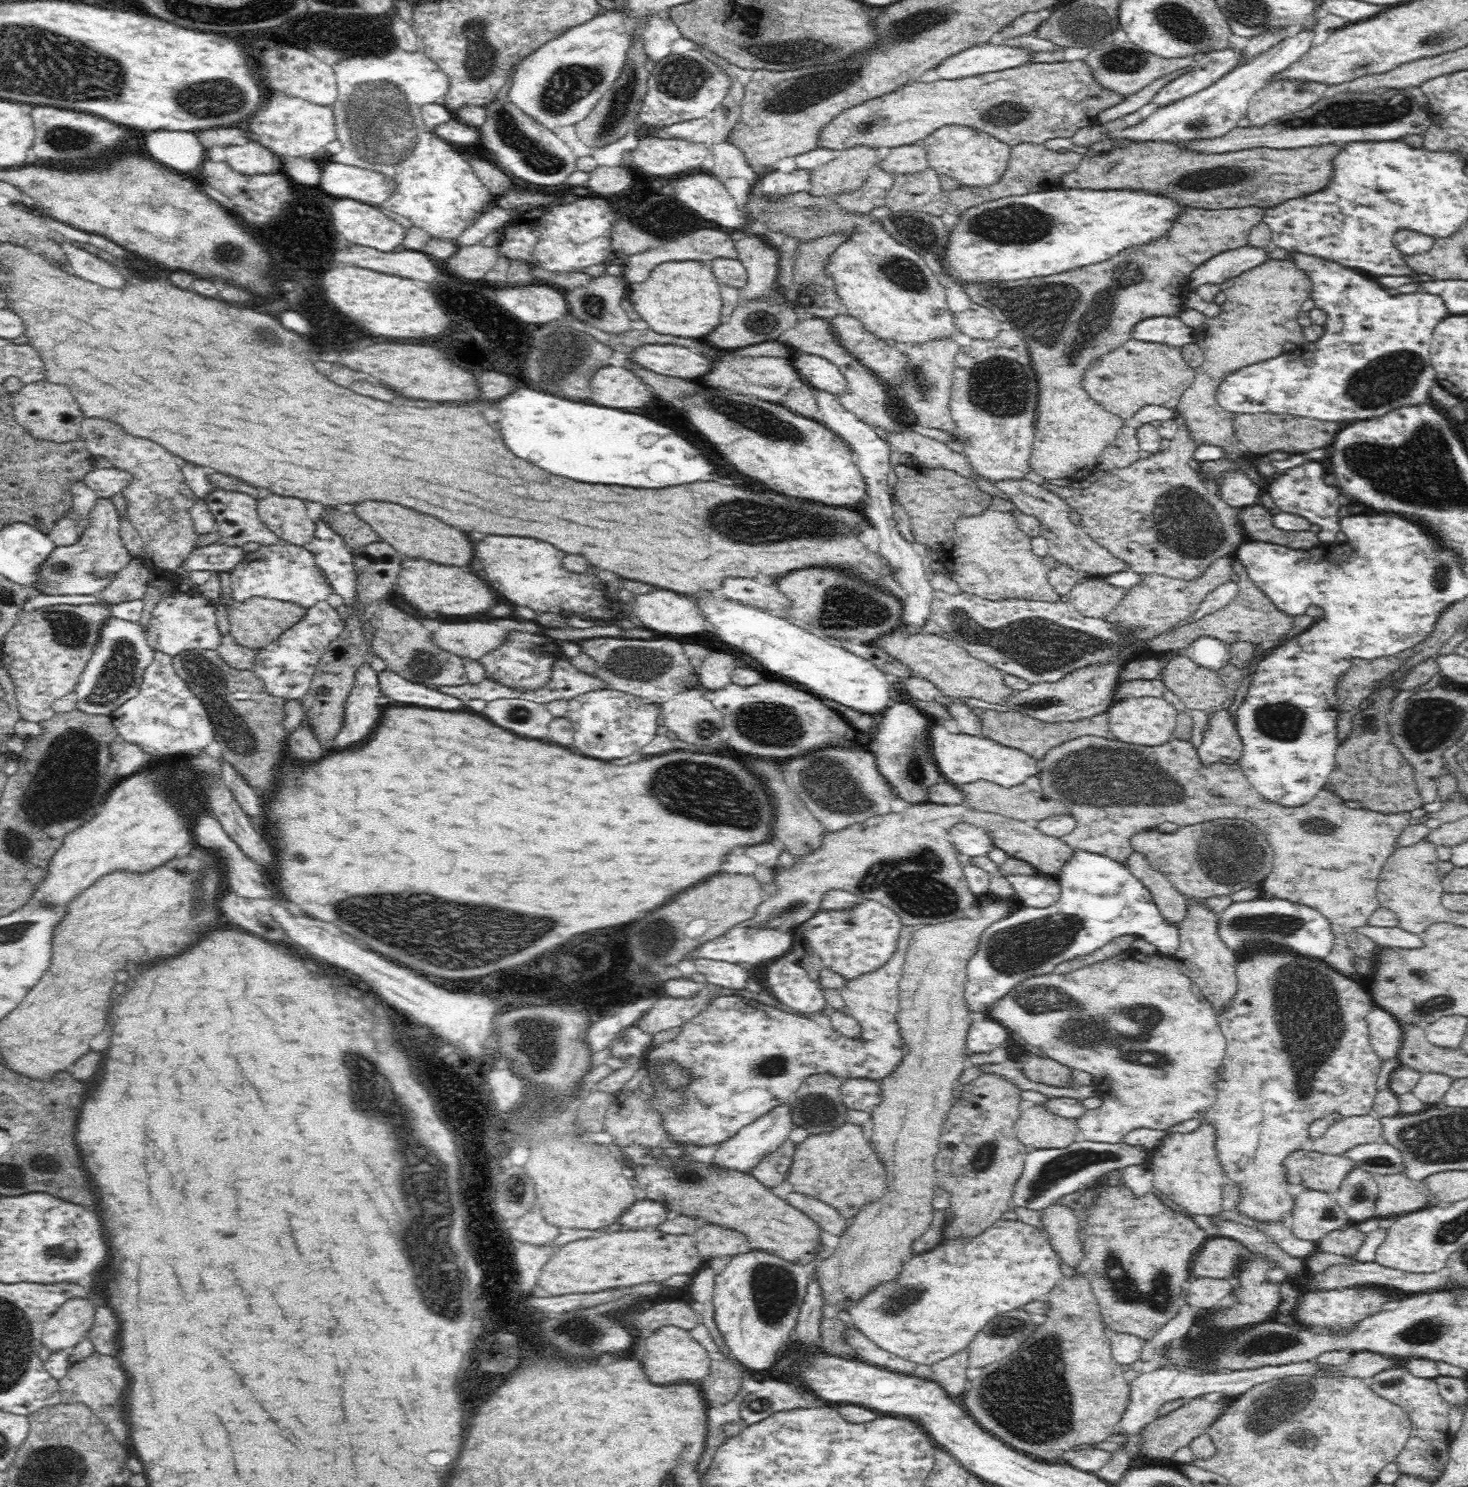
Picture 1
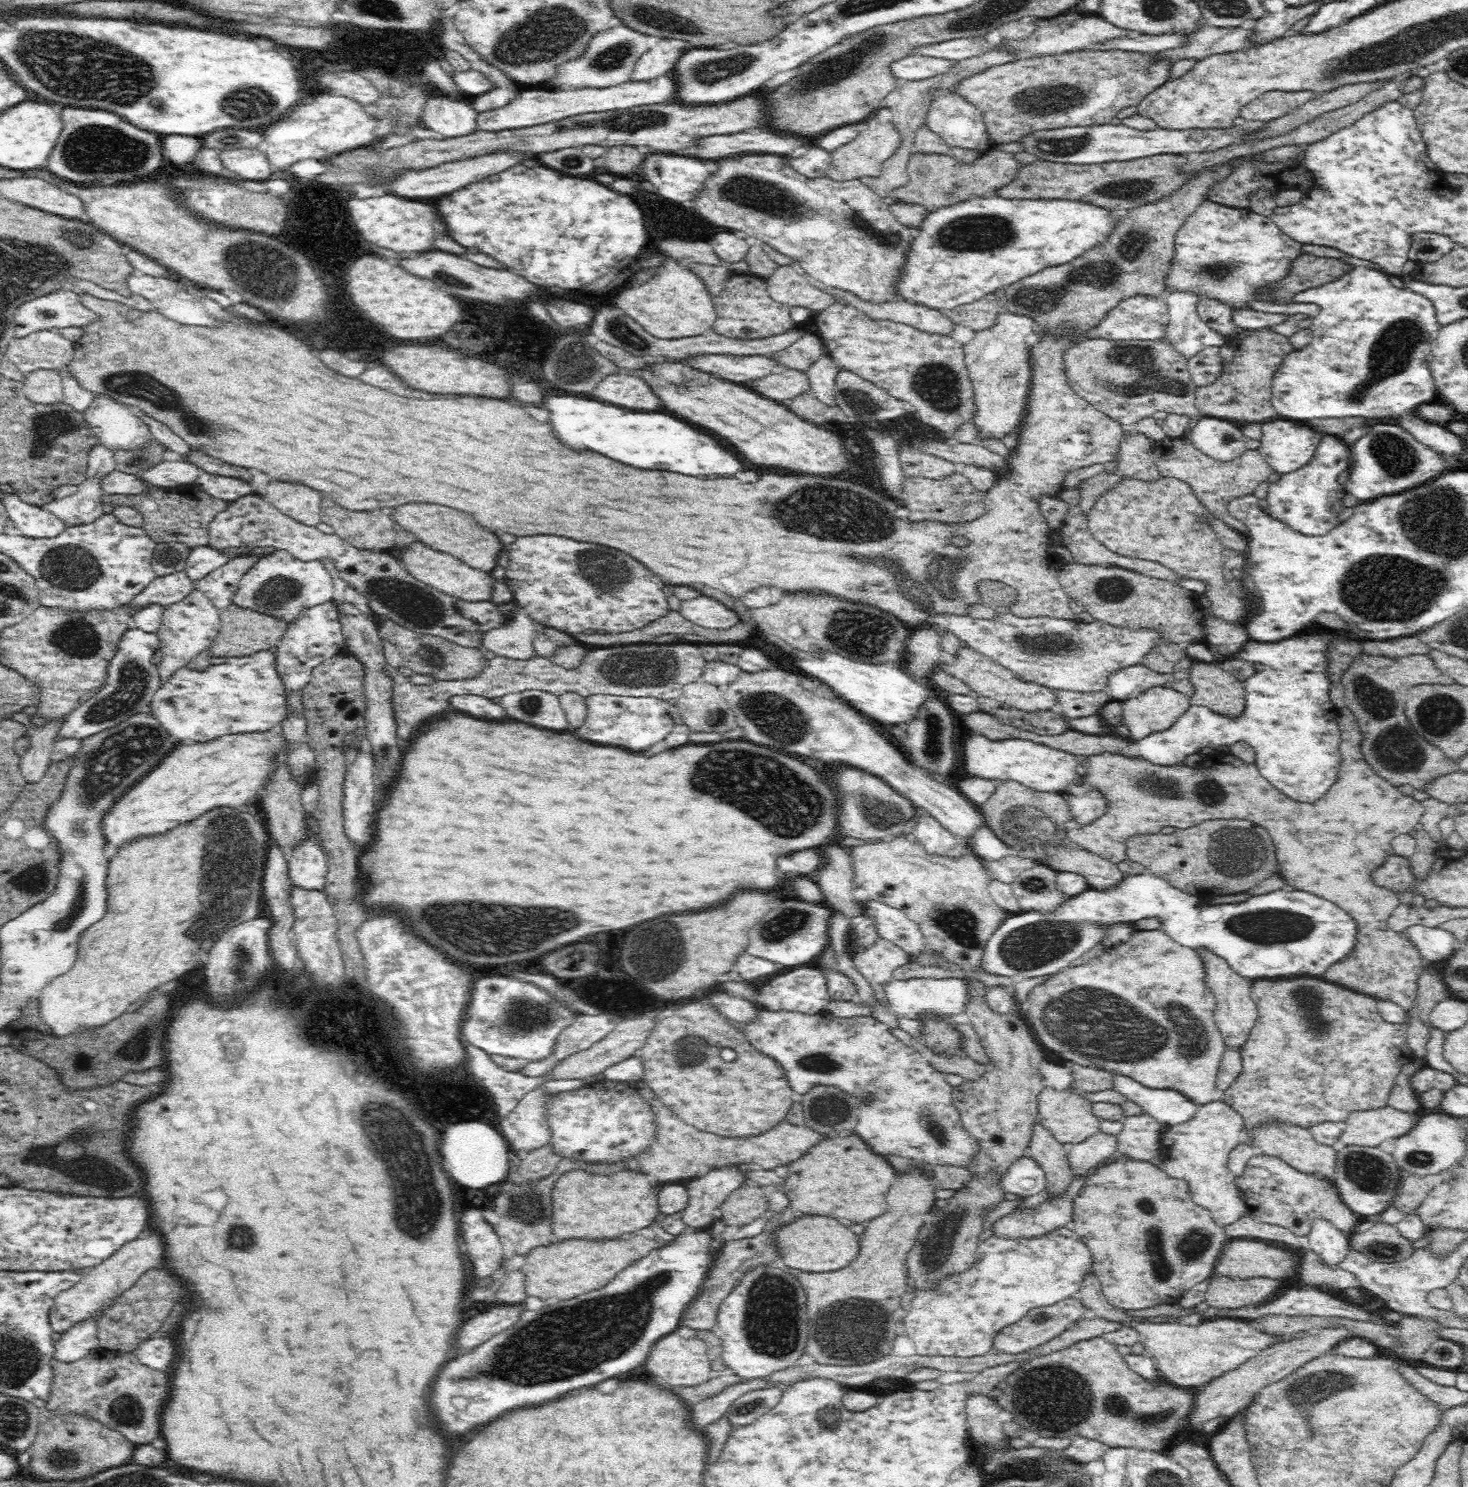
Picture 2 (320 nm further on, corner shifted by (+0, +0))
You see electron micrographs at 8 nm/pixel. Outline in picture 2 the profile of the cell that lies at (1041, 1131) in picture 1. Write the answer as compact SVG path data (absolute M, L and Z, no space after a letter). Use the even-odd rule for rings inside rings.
M1069 1087L1066 1091L1056 1091L1054 1089L1045 1088L1038 1095L1038 1120L1037 1123L1042 1125L1050 1135L1060 1144L1076 1144L1086 1140L1090 1136L1099 1134L1100 1121L1092 1114L1092 1102L1085 1098L1084 1093L1072 1090Z

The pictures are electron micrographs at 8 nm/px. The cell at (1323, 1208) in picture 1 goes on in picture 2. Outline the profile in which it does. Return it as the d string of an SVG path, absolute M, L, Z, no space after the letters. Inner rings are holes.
M1318 1217L1312 1222L1312 1228L1305 1239L1312 1256L1320 1258L1322 1263L1335 1266L1350 1251L1349 1234L1339 1230L1333 1222Z

